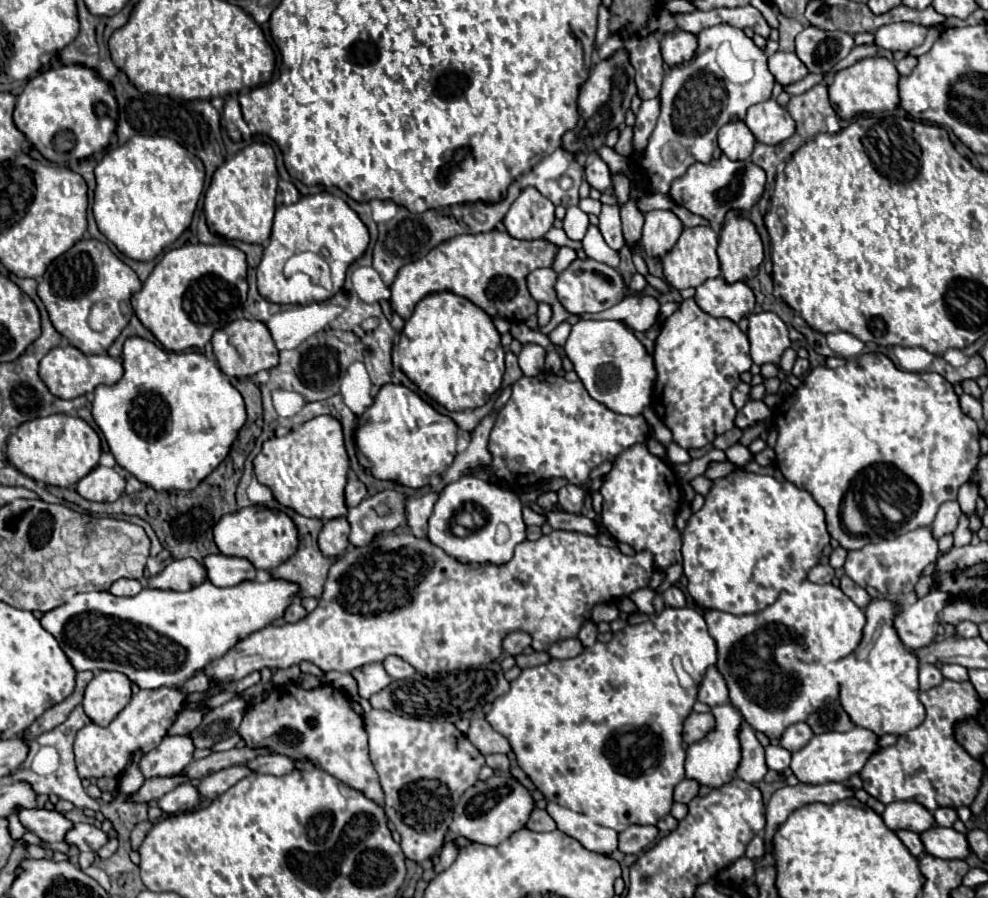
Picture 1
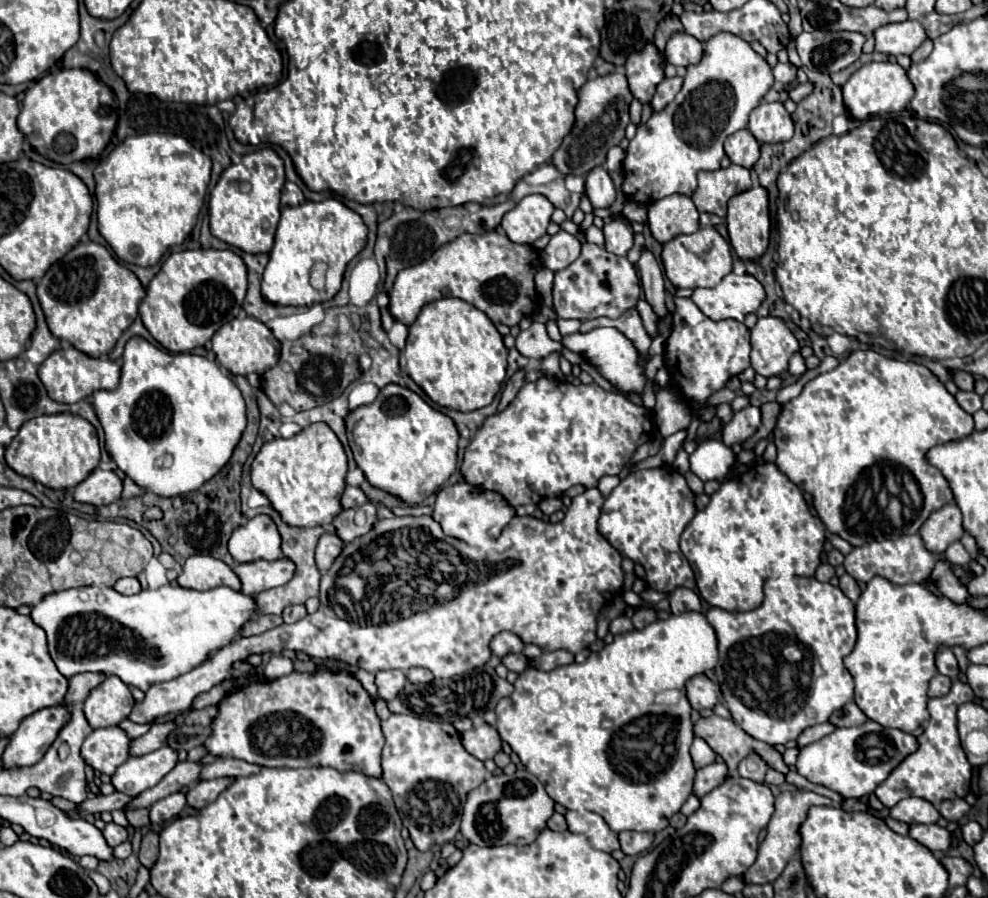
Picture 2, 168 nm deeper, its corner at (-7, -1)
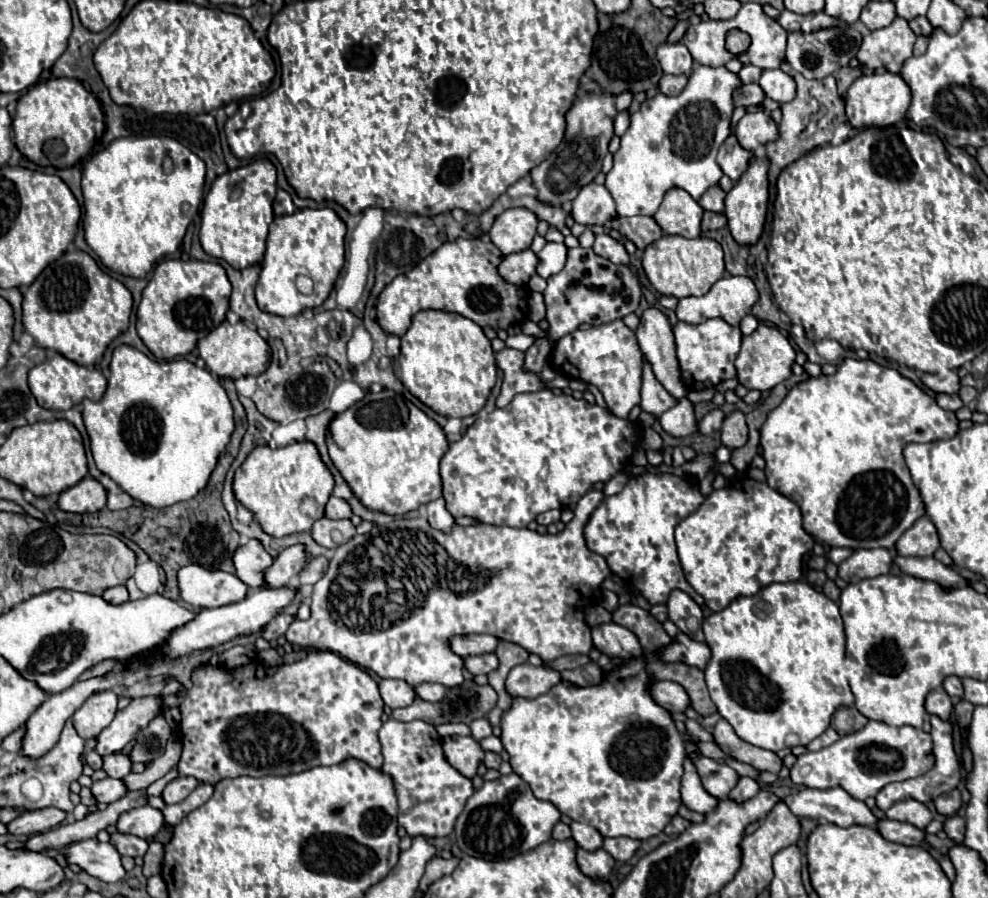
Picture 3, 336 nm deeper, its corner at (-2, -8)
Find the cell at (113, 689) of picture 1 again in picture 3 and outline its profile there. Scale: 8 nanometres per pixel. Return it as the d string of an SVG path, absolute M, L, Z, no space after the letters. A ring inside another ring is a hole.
M113 690L91 694L83 706L73 714L73 726L81 738L89 740L97 736L97 732L105 730L113 716L117 714L117 694Z

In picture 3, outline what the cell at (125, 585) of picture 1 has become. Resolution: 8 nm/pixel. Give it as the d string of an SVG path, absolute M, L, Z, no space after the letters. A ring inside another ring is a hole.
M113 586L109 590L105 590L103 598L109 602L109 604L123 604L129 600L129 592L125 586Z

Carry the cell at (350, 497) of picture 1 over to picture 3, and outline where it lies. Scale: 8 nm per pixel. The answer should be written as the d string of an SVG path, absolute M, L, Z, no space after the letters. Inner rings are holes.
M331 496L327 502L327 508L325 508L325 516L333 518L333 520L335 518L351 518L353 510L349 508L349 504L345 504L345 500Z

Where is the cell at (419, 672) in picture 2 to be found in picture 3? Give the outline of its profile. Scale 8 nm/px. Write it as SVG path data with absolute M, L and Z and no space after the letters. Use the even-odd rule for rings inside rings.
M421 682L419 686L415 686L415 692L419 698L429 700L429 702L439 702L445 696L445 686L441 684L433 684L433 682Z

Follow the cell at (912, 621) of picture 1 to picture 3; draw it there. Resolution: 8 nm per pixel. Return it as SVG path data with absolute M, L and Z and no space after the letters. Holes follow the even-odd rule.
M947 676L943 680L943 688L951 698L961 698L963 696L963 686L961 686L961 678L959 676Z

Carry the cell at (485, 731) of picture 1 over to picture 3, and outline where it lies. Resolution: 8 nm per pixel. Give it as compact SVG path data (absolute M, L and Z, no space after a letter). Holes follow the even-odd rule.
M471 736L443 738L443 752L451 762L451 766L455 766L467 778L473 778L477 774L477 768L483 762L483 754L485 754L481 744Z

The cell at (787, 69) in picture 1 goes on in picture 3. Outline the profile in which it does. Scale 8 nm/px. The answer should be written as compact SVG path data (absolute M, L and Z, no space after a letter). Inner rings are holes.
M763 70L759 84L769 98L781 104L795 98L795 82L783 70Z

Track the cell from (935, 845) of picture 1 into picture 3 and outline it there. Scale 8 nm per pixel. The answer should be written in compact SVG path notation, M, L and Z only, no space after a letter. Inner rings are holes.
M883 818L883 820L879 820L877 830L883 838L903 844L903 846L923 846L923 842L925 842L925 830L913 828L911 824L905 824L905 822Z

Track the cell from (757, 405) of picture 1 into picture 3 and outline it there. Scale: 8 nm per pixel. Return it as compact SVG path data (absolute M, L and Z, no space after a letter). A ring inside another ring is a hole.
M733 412L725 418L721 428L721 444L729 450L741 448L747 442L747 424L743 412Z

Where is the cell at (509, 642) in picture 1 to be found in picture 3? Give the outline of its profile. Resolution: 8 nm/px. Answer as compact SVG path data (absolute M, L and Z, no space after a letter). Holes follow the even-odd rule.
M481 634L481 636L457 636L451 640L451 650L459 656L481 656L485 652L495 652L497 650L497 644L499 644L499 638L495 636L487 636L487 634Z

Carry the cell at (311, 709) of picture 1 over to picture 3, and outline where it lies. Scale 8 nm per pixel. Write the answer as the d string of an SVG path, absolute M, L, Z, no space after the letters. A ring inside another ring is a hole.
M311 650L303 660L293 662L293 664L283 664L283 666L265 666L261 662L251 662L249 666L237 668L237 670L225 670L225 668L211 668L199 666L193 672L193 686L183 692L183 704L181 704L181 726L183 726L183 754L179 760L179 776L195 776L201 782L207 784L217 784L223 778L237 778L237 776L287 776L287 774L297 774L305 772L313 766L333 766L341 764L349 758L361 760L369 764L371 768L381 768L383 756L381 756L381 742L379 742L379 728L381 728L381 714L383 714L383 700L379 696L377 682L359 666L347 662L345 658L333 654L333 652L321 652L321 650Z

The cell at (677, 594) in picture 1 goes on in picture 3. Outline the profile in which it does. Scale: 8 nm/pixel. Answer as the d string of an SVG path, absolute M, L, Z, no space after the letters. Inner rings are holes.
M673 590L669 600L667 600L667 608L669 608L669 620L685 634L689 634L687 628L687 618L695 616L699 622L703 620L703 612L701 608L691 600L691 596L687 596L681 590Z

